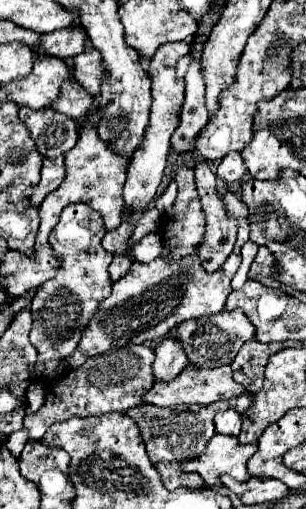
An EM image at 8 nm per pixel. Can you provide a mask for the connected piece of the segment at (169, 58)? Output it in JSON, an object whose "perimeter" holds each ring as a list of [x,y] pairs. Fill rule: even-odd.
{"perimeter":[[[179,41],[179,43],[165,43],[159,47],[159,51],[153,55],[151,63],[149,63],[149,77],[153,81],[151,89],[153,89],[153,103],[151,103],[151,123],[145,131],[145,139],[139,145],[139,149],[135,151],[129,167],[127,167],[127,179],[123,185],[123,201],[125,207],[129,207],[131,213],[137,213],[141,209],[147,209],[151,205],[151,201],[155,199],[157,187],[161,183],[163,177],[163,169],[165,169],[165,161],[167,161],[167,153],[171,149],[169,139],[173,135],[173,131],[179,125],[179,111],[183,105],[183,93],[185,93],[185,83],[175,79],[175,63],[179,57],[183,57],[189,49],[187,41]]]}

